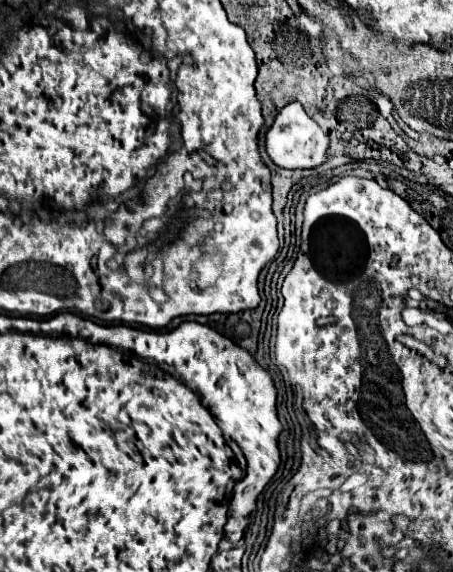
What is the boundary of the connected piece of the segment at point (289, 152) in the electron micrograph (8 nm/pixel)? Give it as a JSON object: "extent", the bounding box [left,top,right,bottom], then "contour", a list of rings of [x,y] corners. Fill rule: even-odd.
{"extent":[266,103,330,169],"contour":[[[290,103],[276,115],[274,125],[266,133],[266,153],[270,159],[284,169],[314,169],[326,161],[330,137],[314,123],[300,103]]]}

